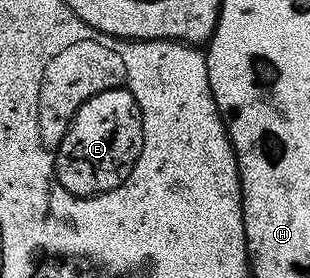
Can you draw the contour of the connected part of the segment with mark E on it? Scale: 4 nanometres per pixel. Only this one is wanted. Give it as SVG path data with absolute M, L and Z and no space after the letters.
M126 87L89 97L73 117L65 137L54 148L55 180L71 195L100 195L125 182L143 148L141 109Z

